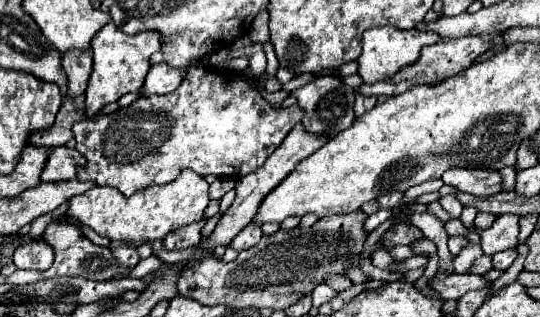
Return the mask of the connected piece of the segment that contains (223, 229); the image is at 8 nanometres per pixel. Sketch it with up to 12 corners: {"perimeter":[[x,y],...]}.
{"perimeter":[[298,123],[258,173],[236,181],[236,199],[204,249],[228,245],[302,159],[328,139]]}

